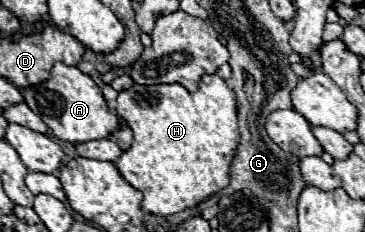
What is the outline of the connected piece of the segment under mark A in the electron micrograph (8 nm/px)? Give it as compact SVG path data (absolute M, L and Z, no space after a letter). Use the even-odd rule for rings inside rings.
M56 63L50 71L48 81L24 87L20 91L24 95L24 103L36 115L40 115L40 119L50 127L50 133L60 141L84 143L92 139L104 139L118 129L118 117L110 113L100 87L90 75L82 73L78 67Z

